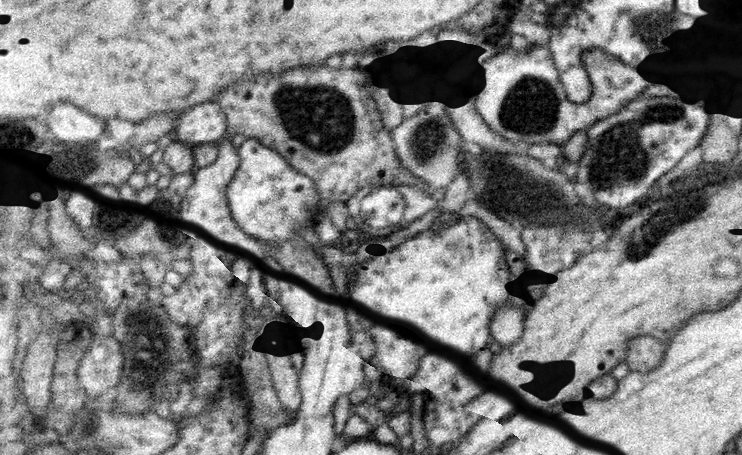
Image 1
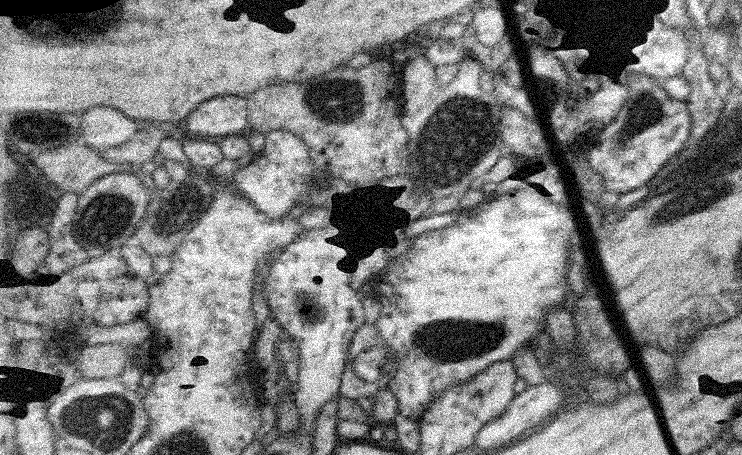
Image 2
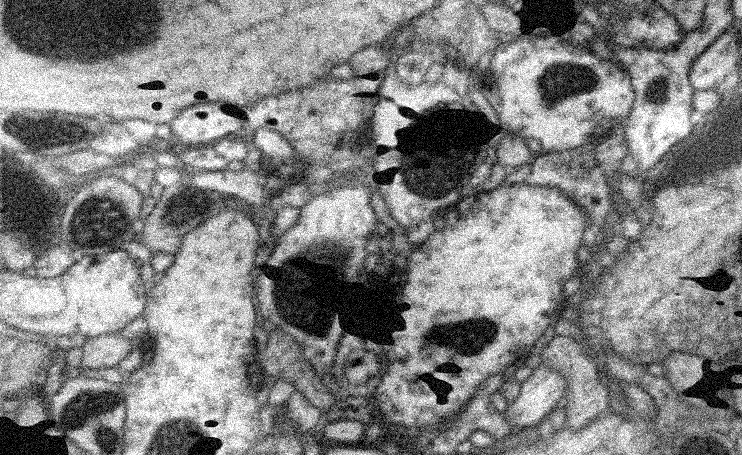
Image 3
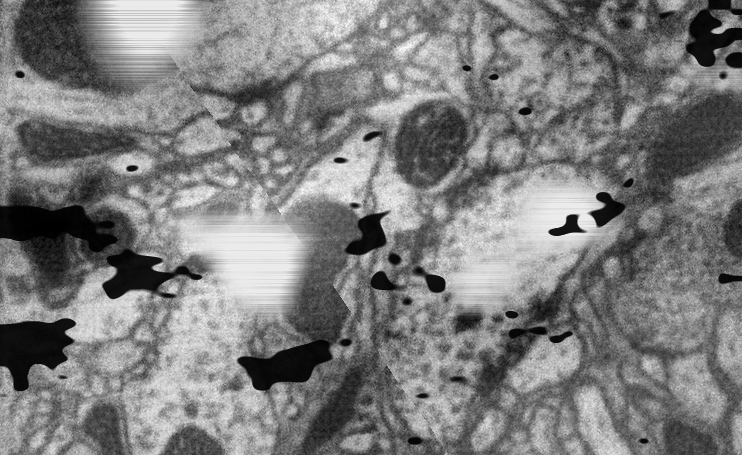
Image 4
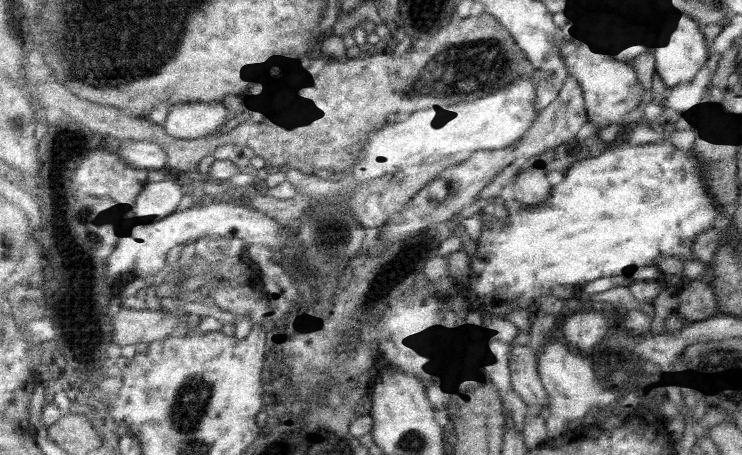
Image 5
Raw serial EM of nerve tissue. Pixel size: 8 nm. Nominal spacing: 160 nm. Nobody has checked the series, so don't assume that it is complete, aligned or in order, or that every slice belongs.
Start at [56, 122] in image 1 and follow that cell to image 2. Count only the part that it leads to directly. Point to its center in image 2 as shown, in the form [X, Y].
[106, 128]

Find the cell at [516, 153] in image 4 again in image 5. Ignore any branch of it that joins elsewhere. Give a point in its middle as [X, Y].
[532, 188]

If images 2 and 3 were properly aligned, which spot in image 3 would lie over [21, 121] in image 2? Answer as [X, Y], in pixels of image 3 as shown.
[17, 123]

